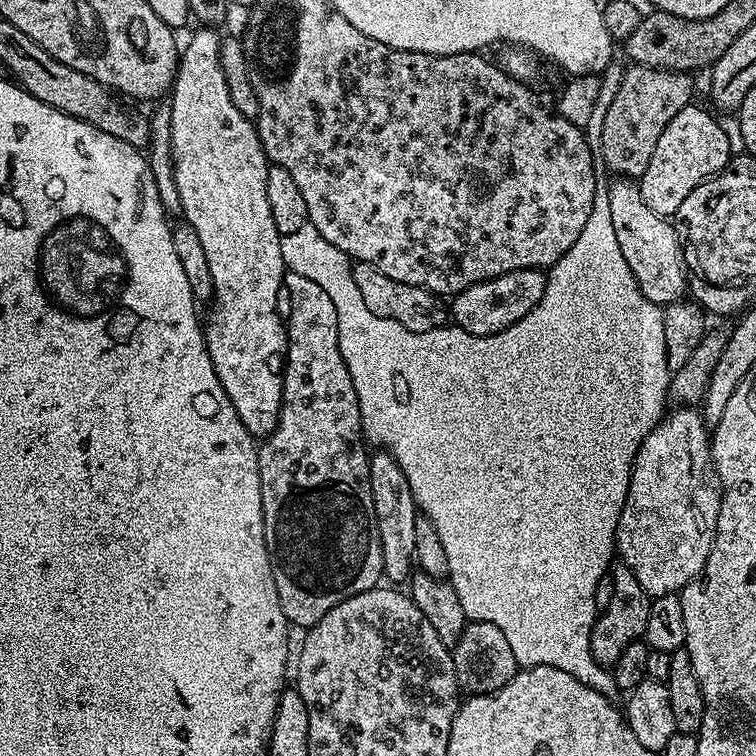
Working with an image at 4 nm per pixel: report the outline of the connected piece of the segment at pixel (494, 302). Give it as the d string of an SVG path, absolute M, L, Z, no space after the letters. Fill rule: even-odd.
M523 268L514 270L510 274L483 280L451 297L451 319L452 316L456 319L453 320L455 327L475 336L498 334L514 326L514 322L526 318L526 314L530 314L530 310L534 310L534 306L542 302L542 294L546 290L547 281L547 275L539 268Z

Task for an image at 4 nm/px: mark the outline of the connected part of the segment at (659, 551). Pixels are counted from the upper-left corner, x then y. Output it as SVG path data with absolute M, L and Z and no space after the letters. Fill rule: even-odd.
M680 406L676 408L677 412L669 411L667 415L661 419L656 428L649 434L642 446L638 450L636 460L632 463L632 477L630 478L630 486L626 494L626 502L622 506L622 514L618 518L618 526L616 527L616 546L615 551L622 559L623 567L628 568L634 574L634 578L638 578L638 586L642 586L642 590L646 590L648 595L655 598L658 596L671 596L680 593L686 585L692 580L697 579L704 571L704 563L708 561L708 555L712 552L712 546L716 542L716 519L720 513L721 493L718 491L715 483L708 484L708 476L710 480L710 465L712 464L712 449L710 447L710 428L704 423L704 417L695 407Z

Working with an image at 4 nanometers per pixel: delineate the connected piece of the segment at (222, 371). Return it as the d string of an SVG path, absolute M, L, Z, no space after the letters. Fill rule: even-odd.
M204 26L199 29L188 40L188 45L183 45L182 51L178 56L178 67L176 69L176 79L170 89L170 107L172 109L172 169L176 175L176 185L178 186L178 198L180 199L180 210L183 219L196 231L198 238L202 241L202 250L206 253L206 262L210 262L210 278L214 278L214 290L212 291L214 303L212 308L212 321L206 324L206 339L208 342L208 353L210 362L214 362L214 374L218 374L222 390L230 398L238 418L242 418L242 426L254 438L267 438L278 426L280 421L280 403L282 402L282 390L284 389L284 361L285 353L288 351L288 334L286 331L286 320L282 315L282 308L276 305L276 295L281 295L284 282L284 259L282 258L282 246L280 245L281 234L274 226L274 218L270 218L270 202L266 202L266 174L270 167L268 156L264 152L264 147L260 141L260 134L256 130L255 123L246 119L242 110L234 106L230 98L230 90L226 86L226 74L222 74L220 65L220 41L222 39L219 31L211 27Z

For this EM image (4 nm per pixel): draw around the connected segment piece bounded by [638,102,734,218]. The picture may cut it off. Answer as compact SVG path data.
M687 104L674 114L674 118L670 118L666 130L662 130L662 138L658 138L658 146L654 146L654 154L650 154L650 166L646 166L638 178L646 206L659 216L675 217L686 194L690 194L690 190L697 188L703 180L717 176L734 155L727 130L698 104Z

